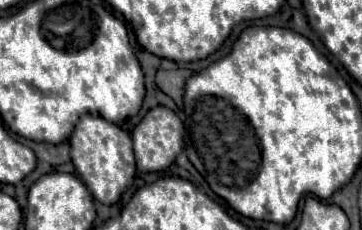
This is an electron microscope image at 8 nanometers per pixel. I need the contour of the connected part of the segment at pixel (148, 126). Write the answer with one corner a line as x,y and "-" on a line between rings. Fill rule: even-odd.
151,108
133,130
133,152
141,172
159,172
171,166
183,148
183,122
165,108

